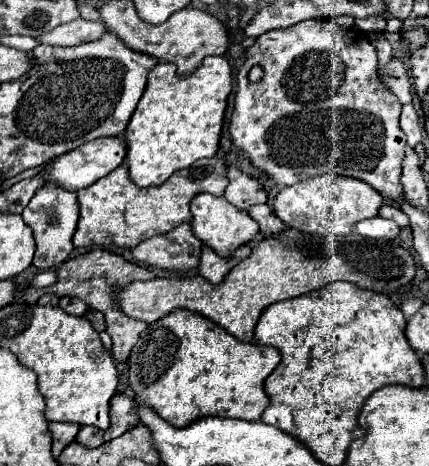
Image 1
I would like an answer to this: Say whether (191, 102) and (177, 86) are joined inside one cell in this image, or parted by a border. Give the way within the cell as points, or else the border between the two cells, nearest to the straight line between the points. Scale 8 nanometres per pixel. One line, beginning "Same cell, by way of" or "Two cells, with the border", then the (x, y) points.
Same cell, by way of (183, 96)

